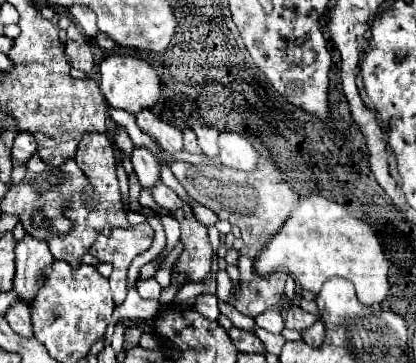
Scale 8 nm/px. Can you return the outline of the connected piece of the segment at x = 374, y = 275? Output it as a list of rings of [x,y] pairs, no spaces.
[[[319,194],[307,196],[299,202],[279,234],[275,234],[275,238],[261,250],[255,270],[259,274],[283,270],[291,274],[303,290],[315,294],[319,294],[325,280],[341,276],[355,284],[357,298],[365,306],[379,304],[389,290],[389,262],[373,228],[367,222],[349,216],[341,204]]]

